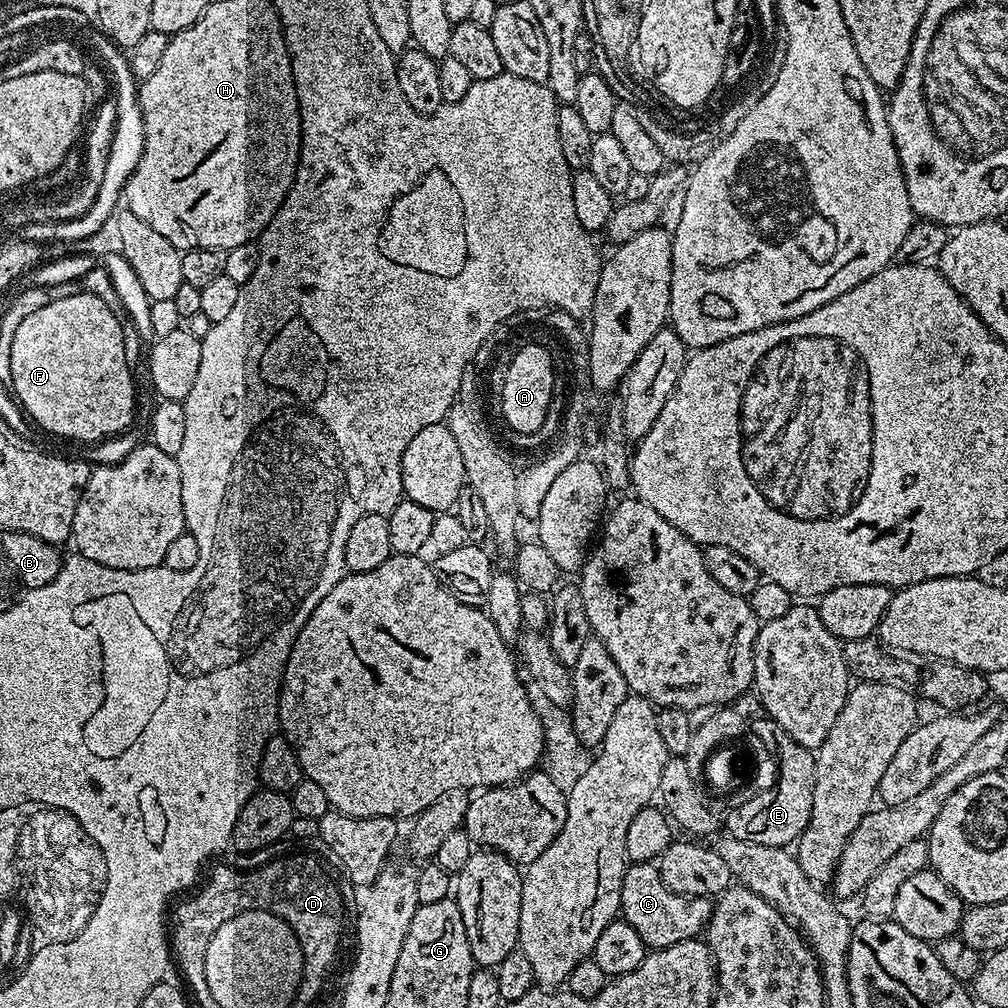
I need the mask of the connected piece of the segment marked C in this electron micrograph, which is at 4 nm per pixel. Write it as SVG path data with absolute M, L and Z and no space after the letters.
M632 862L624 869L619 915L630 922L634 930L638 930L638 938L642 938L649 949L665 948L678 942L697 939L707 929L713 907L713 901L709 897L674 894L674 890L670 890L670 886L662 882L659 867L655 863Z

